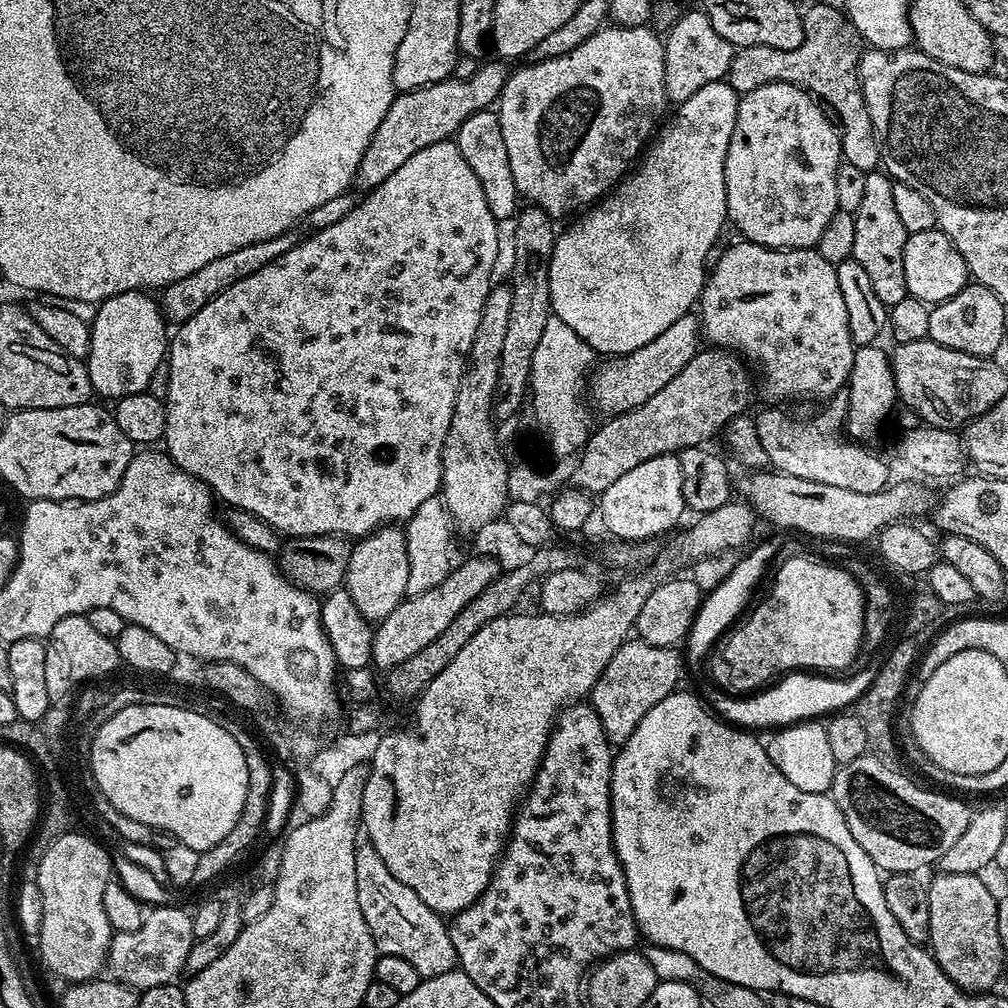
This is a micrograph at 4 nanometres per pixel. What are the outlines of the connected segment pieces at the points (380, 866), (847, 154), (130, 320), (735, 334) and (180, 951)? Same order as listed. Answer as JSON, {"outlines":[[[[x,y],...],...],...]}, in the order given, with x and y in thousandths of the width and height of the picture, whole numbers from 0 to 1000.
{"outlines":[[[[364,835],[358,836],[353,842],[351,871],[355,871],[355,899],[359,899],[359,911],[363,911],[363,919],[367,919],[367,927],[376,947],[391,946],[391,950],[403,950],[403,954],[407,954],[407,958],[411,958],[411,962],[415,962],[415,966],[423,972],[442,966],[453,959],[450,935],[446,935],[441,910],[427,903],[427,899],[423,899],[423,895],[419,895],[419,891],[415,891],[415,887],[407,883],[407,879],[399,879],[399,875],[395,875],[395,871],[391,871],[391,867],[383,863],[383,855],[379,855],[375,843],[371,843]]],[[[820,2],[806,4],[802,9],[799,7],[796,15],[796,46],[788,50],[772,50],[764,46],[730,48],[720,76],[722,84],[732,93],[752,89],[752,85],[760,85],[764,81],[780,81],[805,91],[811,100],[820,104],[831,120],[836,162],[851,165],[851,169],[859,172],[870,170],[875,163],[873,139],[869,135],[867,121],[863,121],[863,109],[859,109],[859,97],[853,88],[855,41],[851,30],[847,30],[834,9]]],[[[143,288],[117,292],[108,298],[100,298],[94,307],[95,314],[90,314],[89,317],[91,334],[85,360],[91,388],[96,394],[108,393],[108,398],[114,399],[129,391],[145,389],[149,375],[153,375],[153,367],[157,367],[157,363],[164,360],[169,344],[169,325],[160,303],[156,299],[154,302],[147,294],[150,293]]],[[[733,240],[726,242],[714,255],[709,255],[704,269],[701,271],[698,286],[694,290],[692,299],[692,313],[696,322],[696,333],[703,342],[717,345],[727,351],[733,351],[743,362],[754,361],[754,373],[752,369],[752,385],[758,388],[762,399],[776,399],[772,397],[788,397],[792,393],[807,393],[808,396],[817,399],[826,393],[832,385],[838,384],[843,375],[843,367],[847,363],[847,351],[850,342],[843,335],[843,323],[839,319],[839,300],[835,296],[835,288],[831,285],[831,272],[829,263],[819,260],[815,252],[812,252],[809,246],[761,246],[755,242]]],[[[155,901],[146,906],[138,923],[128,925],[116,925],[111,930],[111,935],[107,938],[107,951],[105,953],[106,963],[110,971],[119,973],[120,976],[127,976],[130,980],[142,982],[149,978],[161,978],[172,975],[176,971],[175,967],[180,967],[183,961],[185,950],[188,946],[190,938],[194,933],[190,910],[179,901]]]]}

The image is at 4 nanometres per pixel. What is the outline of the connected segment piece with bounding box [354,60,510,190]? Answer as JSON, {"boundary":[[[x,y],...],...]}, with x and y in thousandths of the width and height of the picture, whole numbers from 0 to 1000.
{"boundary":[[[491,61],[477,63],[472,73],[464,78],[447,75],[413,90],[394,92],[383,117],[379,117],[375,129],[371,129],[367,145],[353,170],[352,186],[360,188],[374,187],[391,173],[391,169],[395,169],[395,165],[400,165],[410,153],[415,153],[415,149],[431,145],[431,141],[449,138],[466,113],[485,108],[495,98],[506,74],[499,61]]]}

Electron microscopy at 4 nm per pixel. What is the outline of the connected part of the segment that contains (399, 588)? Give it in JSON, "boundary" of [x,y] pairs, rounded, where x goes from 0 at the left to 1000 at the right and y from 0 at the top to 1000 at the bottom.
{"boundary":[[[397,522],[374,524],[349,540],[347,562],[341,570],[340,582],[344,583],[347,593],[351,593],[355,609],[367,617],[381,615],[402,595],[403,575],[407,568],[403,540],[402,525]]]}

